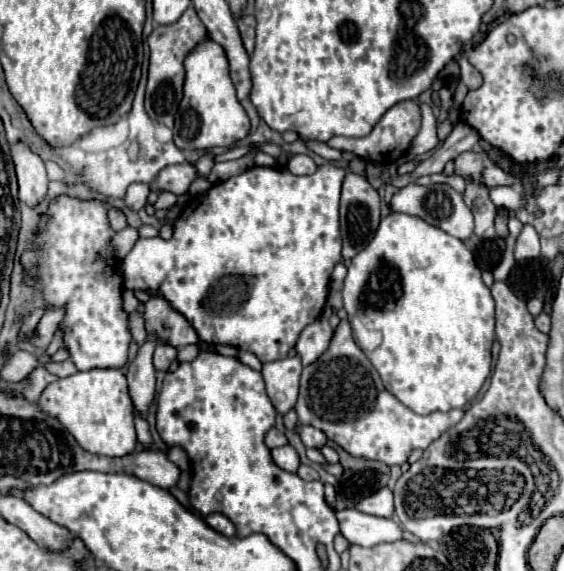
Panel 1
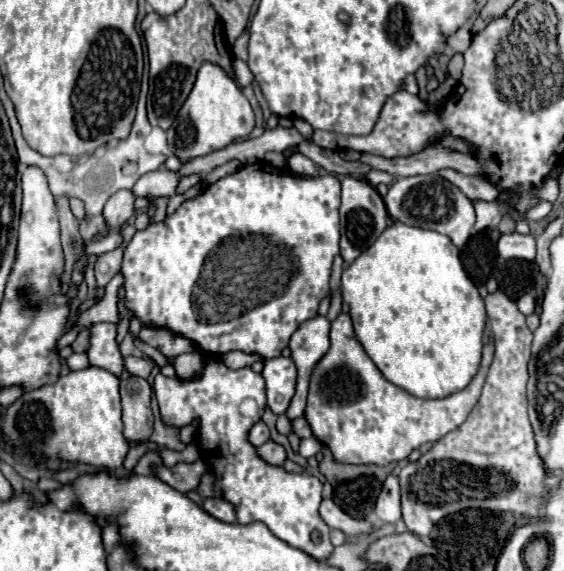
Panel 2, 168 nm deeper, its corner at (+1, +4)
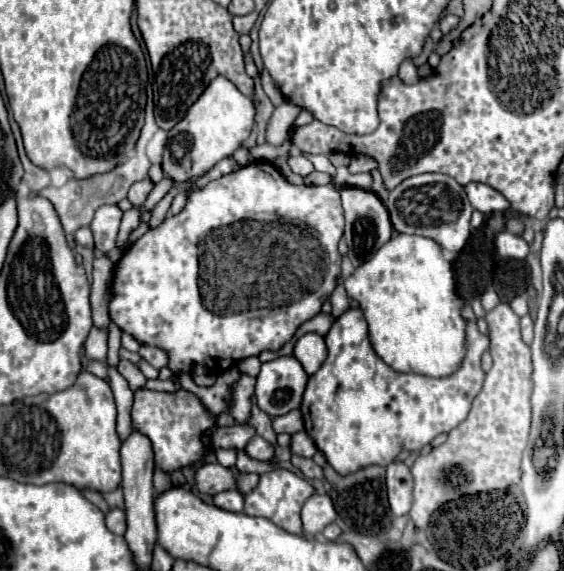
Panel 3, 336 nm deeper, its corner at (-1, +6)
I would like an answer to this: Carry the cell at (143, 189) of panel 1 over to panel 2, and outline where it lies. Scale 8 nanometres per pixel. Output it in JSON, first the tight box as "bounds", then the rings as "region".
{"bounds":[104,189,134,229],"region":[[[120,189],[118,193],[114,193],[108,203],[104,205],[104,217],[106,223],[114,229],[118,229],[120,225],[124,225],[132,215],[134,215],[134,193],[130,189]]]}

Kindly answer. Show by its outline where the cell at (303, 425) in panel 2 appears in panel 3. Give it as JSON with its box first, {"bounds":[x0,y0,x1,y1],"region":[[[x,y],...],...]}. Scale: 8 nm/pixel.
{"bounds":[272,411,304,435],"region":[[[290,411],[286,415],[280,415],[280,417],[274,417],[272,419],[272,429],[274,433],[288,433],[288,435],[294,435],[298,431],[304,429],[304,423],[302,423],[302,415],[300,411]]]}

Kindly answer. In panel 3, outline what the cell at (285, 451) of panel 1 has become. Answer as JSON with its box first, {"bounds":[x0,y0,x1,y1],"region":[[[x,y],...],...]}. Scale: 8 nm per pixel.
{"bounds":[244,435,274,461],"region":[[[254,435],[250,439],[250,443],[244,447],[244,451],[250,459],[256,459],[256,461],[270,461],[274,457],[274,447],[258,435]]]}

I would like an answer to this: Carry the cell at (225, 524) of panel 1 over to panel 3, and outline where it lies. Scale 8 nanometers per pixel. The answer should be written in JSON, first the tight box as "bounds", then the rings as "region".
{"bounds":[214,491,242,511],"region":[[[222,491],[214,495],[214,505],[226,511],[242,511],[242,493],[240,491]]]}

